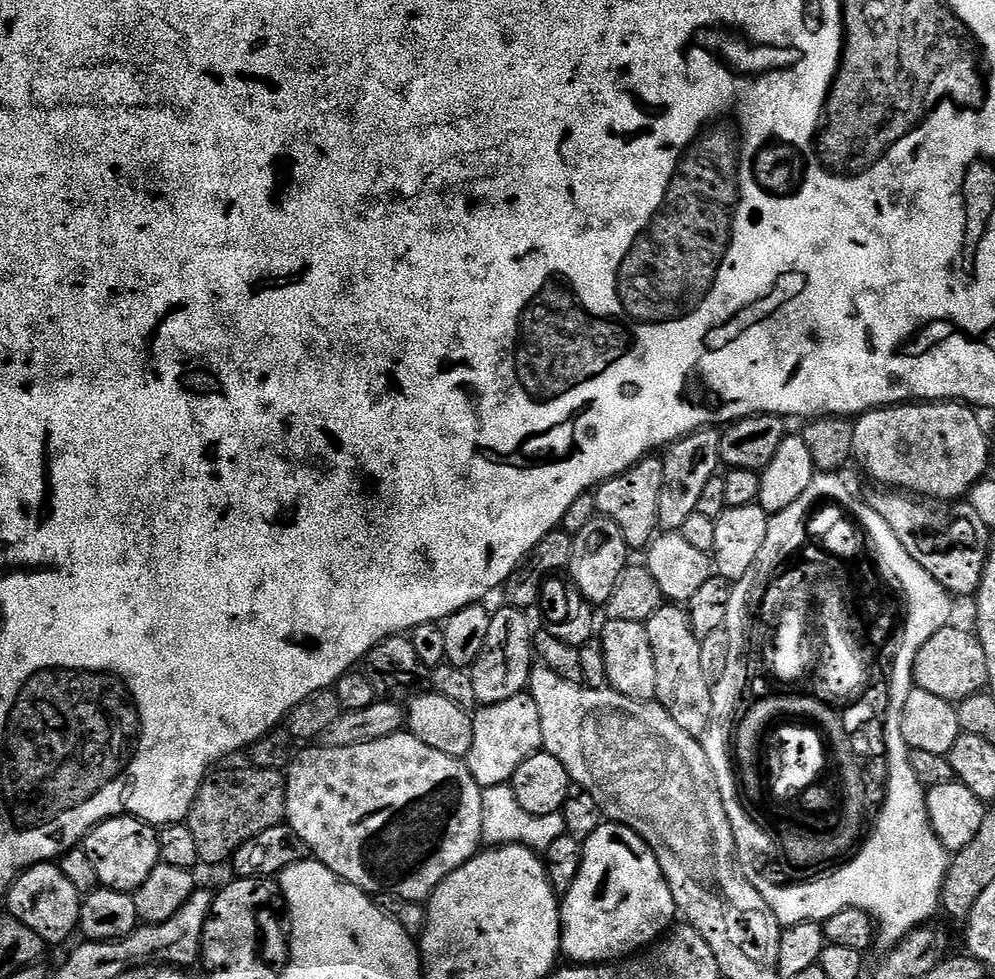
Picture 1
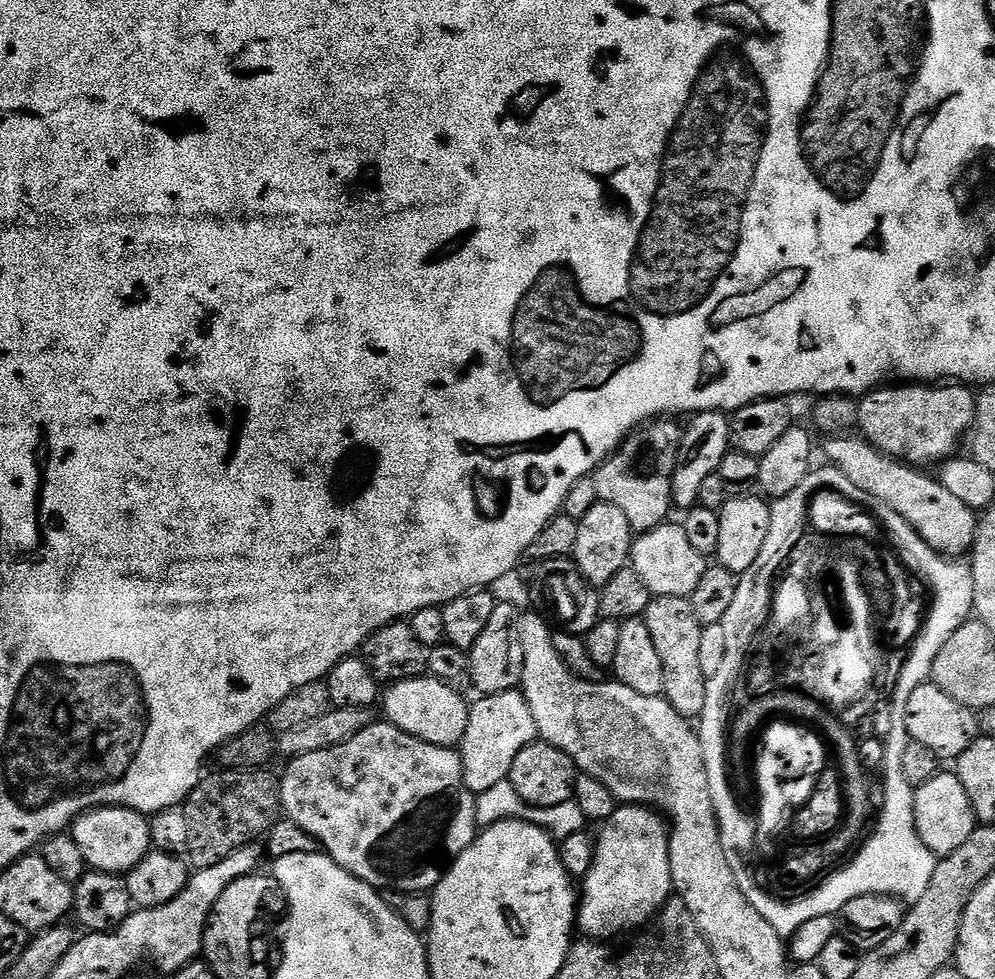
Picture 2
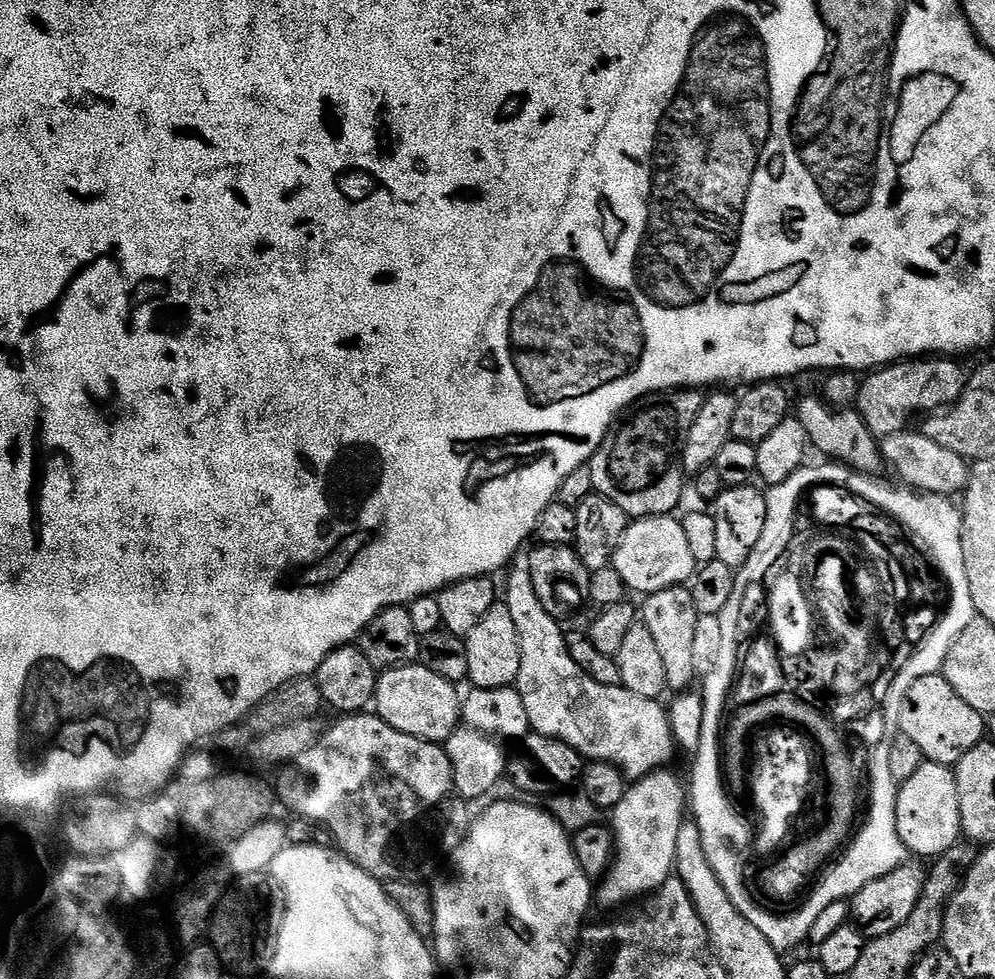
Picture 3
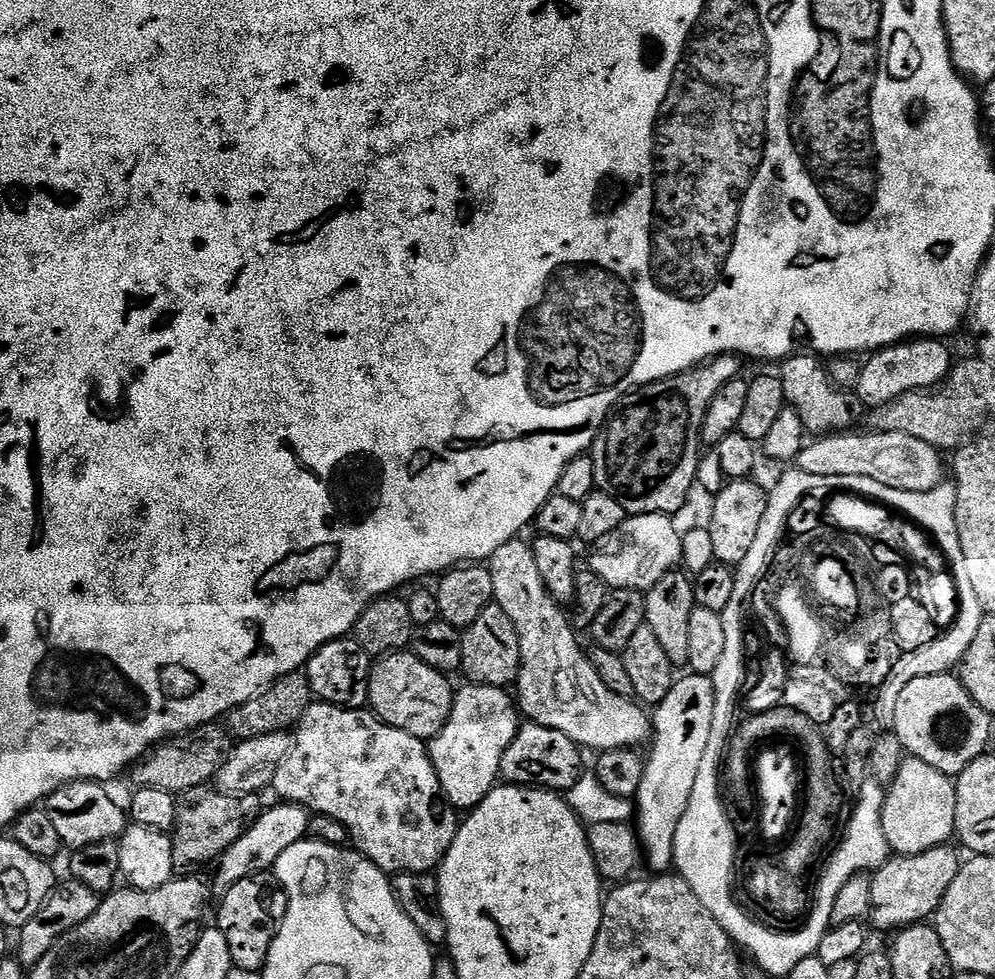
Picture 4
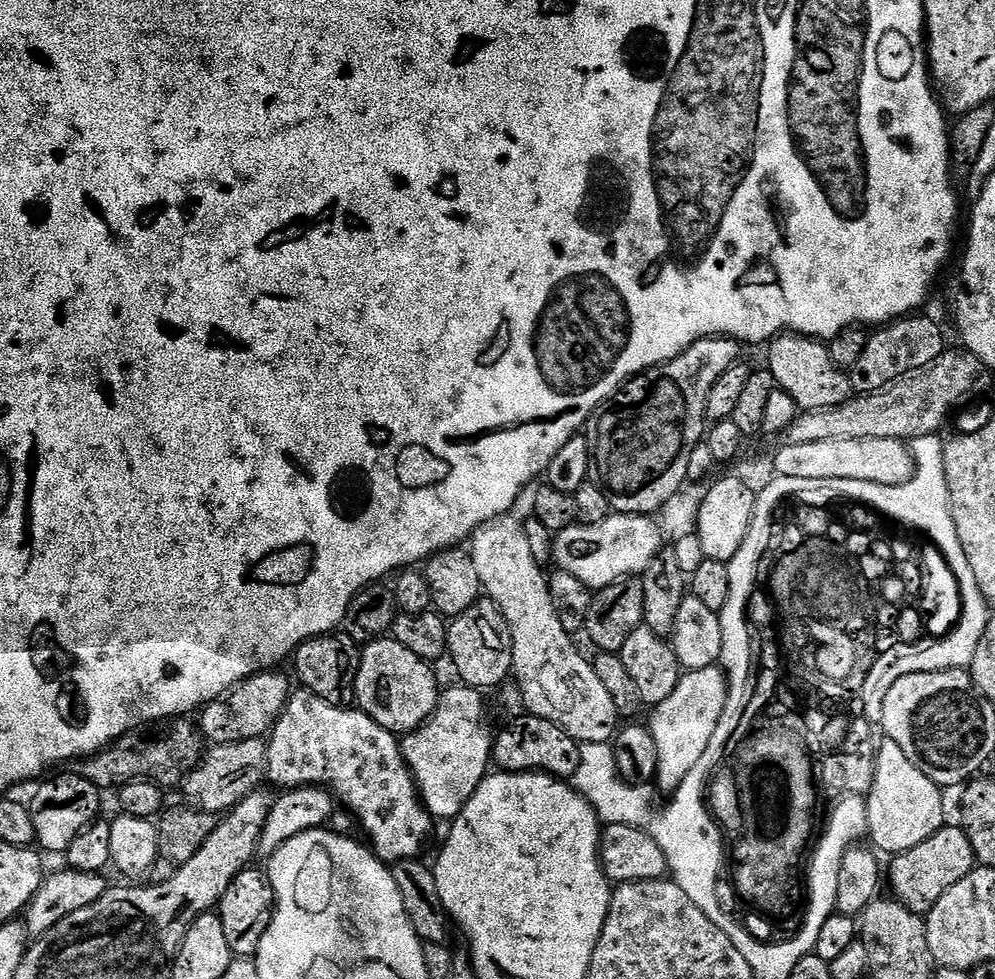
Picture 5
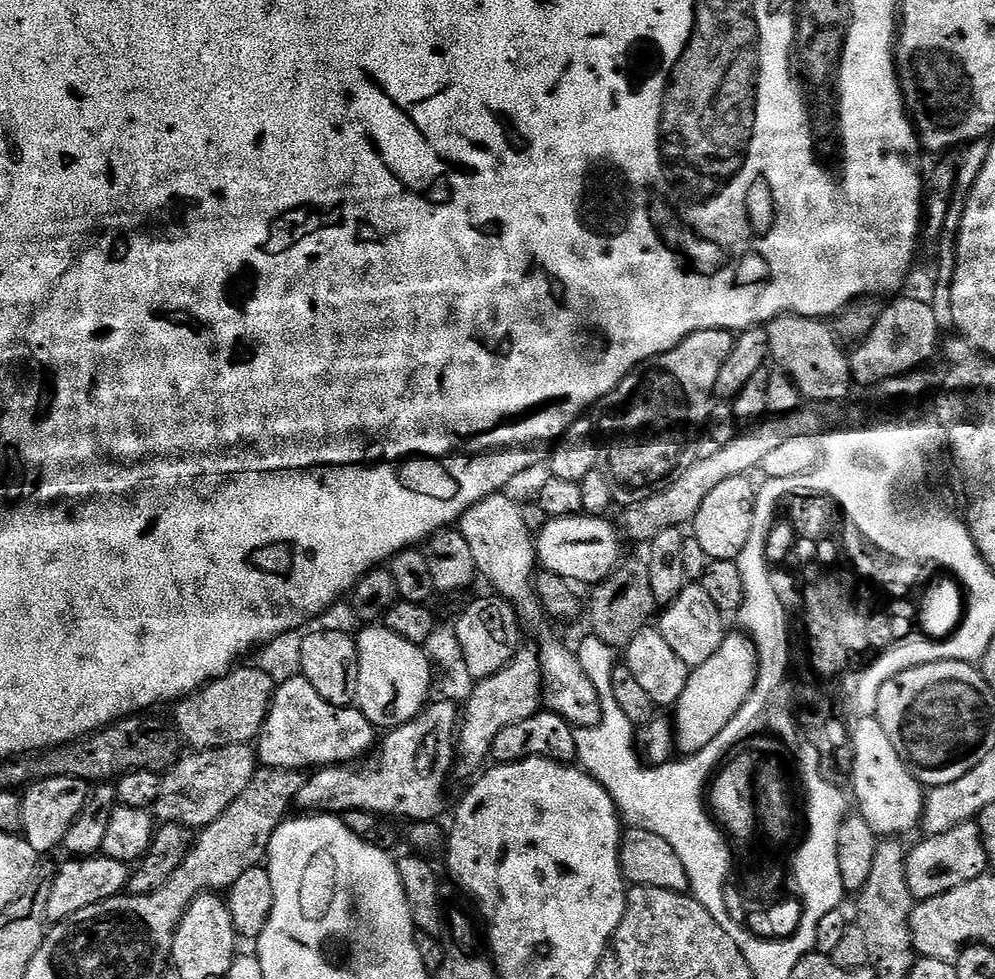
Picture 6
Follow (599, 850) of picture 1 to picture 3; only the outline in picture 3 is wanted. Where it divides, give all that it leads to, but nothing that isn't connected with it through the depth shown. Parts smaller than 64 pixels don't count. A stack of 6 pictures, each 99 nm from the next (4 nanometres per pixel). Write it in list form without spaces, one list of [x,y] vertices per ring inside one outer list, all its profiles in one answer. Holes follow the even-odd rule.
[[[657,770],[635,781],[622,802],[611,809],[614,855],[604,879],[598,884],[599,903],[601,900],[608,908],[619,909],[629,902],[639,901],[661,888],[673,875],[678,830],[686,823],[686,790],[680,786],[679,778],[668,771],[672,770]]]

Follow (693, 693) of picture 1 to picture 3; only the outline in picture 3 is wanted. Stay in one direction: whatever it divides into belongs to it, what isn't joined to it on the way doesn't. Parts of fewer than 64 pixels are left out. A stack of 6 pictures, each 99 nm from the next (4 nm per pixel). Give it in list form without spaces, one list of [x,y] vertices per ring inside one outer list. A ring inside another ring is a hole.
[[[686,586],[667,588],[661,592],[649,592],[643,597],[642,623],[650,630],[650,638],[654,638],[654,646],[658,646],[658,655],[662,657],[662,670],[666,674],[668,688],[680,694],[693,687],[692,680],[697,679],[694,670],[694,626],[697,614],[694,610],[694,598],[690,598],[690,590]]]

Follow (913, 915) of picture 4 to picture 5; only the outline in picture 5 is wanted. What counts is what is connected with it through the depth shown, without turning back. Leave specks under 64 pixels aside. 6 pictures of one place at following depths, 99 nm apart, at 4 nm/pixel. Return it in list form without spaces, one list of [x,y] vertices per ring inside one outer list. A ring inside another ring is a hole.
[[[945,826],[939,828],[934,835],[926,838],[926,842],[918,842],[914,850],[897,852],[891,857],[892,865],[887,865],[886,880],[892,883],[891,895],[912,912],[927,914],[929,910],[950,890],[977,867],[974,846],[964,833],[963,827]]]

